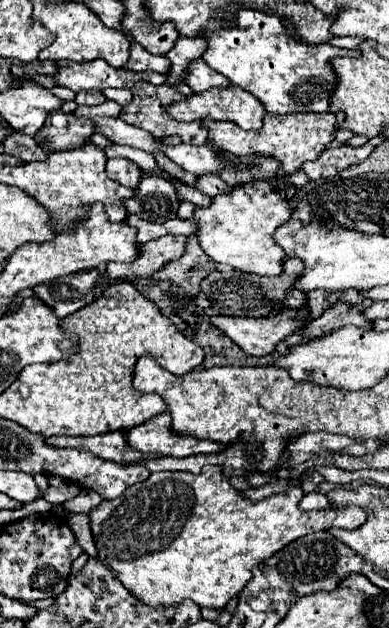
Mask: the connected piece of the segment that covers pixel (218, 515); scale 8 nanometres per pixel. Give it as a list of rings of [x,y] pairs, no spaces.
[[[205,465],[199,475],[183,471],[151,473],[147,481],[131,485],[121,497],[103,501],[93,513],[89,513],[89,517],[95,545],[99,549],[99,561],[111,567],[115,577],[147,605],[173,607],[183,599],[191,599],[199,603],[199,607],[223,609],[227,601],[239,595],[251,581],[253,567],[263,559],[269,559],[287,543],[331,527],[357,529],[367,519],[367,513],[361,507],[301,511],[301,499],[301,485],[291,485],[287,491],[275,493],[257,503],[249,501],[229,483],[219,465]]]

